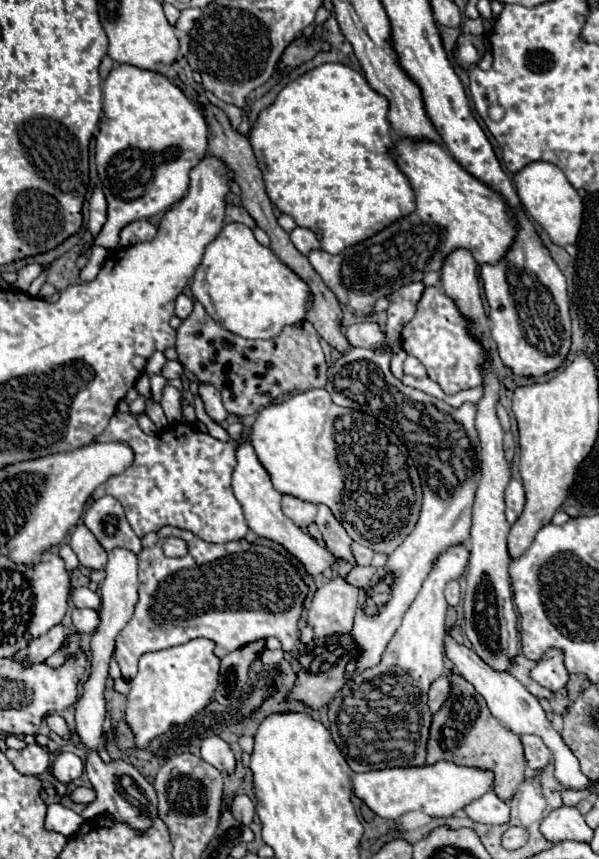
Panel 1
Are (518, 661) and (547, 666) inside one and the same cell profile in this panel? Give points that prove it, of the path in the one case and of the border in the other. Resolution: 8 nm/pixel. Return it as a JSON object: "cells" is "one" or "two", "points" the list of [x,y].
{"cells":"two","points":[[536,661],[534,668],[530,669],[529,676],[535,682],[538,682],[543,688],[546,688],[547,690],[550,690],[552,693],[554,693]]}

